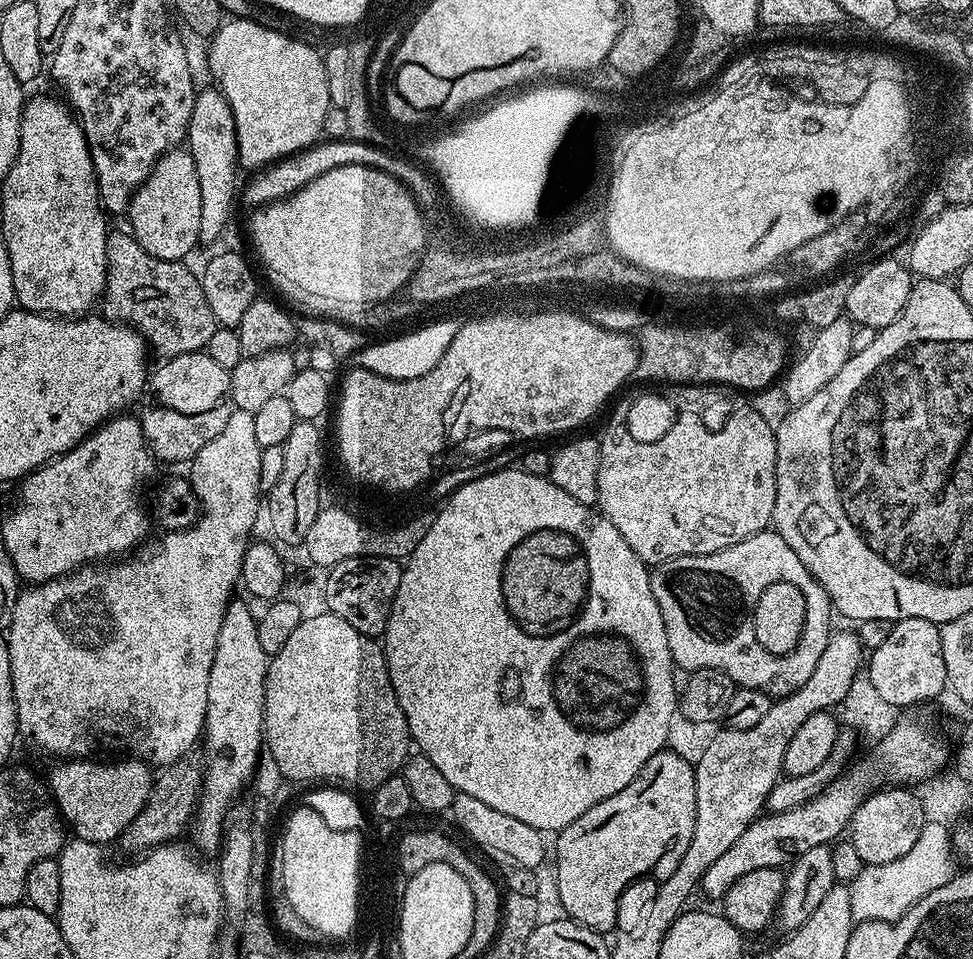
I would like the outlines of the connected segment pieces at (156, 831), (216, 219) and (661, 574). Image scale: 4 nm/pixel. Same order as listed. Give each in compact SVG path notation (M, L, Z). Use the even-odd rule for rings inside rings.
M185 758L167 765L164 772L155 777L150 790L150 798L136 818L121 833L118 844L132 854L143 854L149 848L156 848L159 844L175 841L180 831L189 827L196 810L196 801L200 799L200 785L202 783L202 768L192 758Z
M201 87L196 94L194 114L186 137L186 151L194 158L194 170L198 170L198 187L202 194L202 219L198 225L200 244L212 244L228 228L232 220L232 211L238 208L238 142L234 114L230 102L221 94L219 88Z
M775 530L759 532L734 546L726 546L714 554L679 556L668 560L665 564L655 565L651 569L650 575L652 593L658 602L658 610L662 610L666 638L670 642L670 654L681 669L683 669L682 667L688 668L687 670L713 668L730 677L733 685L742 688L757 688L773 698L789 696L791 692L802 686L802 682L806 682L806 678L810 678L810 674L814 674L814 666L818 666L818 658L822 658L822 650L826 650L826 642L830 635L828 623L831 622L832 616L834 617L834 609L826 590L822 590L822 586L810 574L810 570L806 570L806 566L802 566L802 558L798 558L798 554L794 554L794 550L790 550L790 546L782 539L779 532Z

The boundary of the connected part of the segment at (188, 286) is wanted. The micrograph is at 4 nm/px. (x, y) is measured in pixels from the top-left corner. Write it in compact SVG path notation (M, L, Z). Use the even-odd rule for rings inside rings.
M114 230L108 232L108 274L102 297L103 315L117 324L135 328L145 345L155 355L157 352L160 358L181 356L207 349L210 334L214 334L218 325L214 313L210 310L210 302L206 302L206 294L200 285L199 275L187 263L154 258L154 254L142 250L135 236L127 231L124 232L114 232Z

